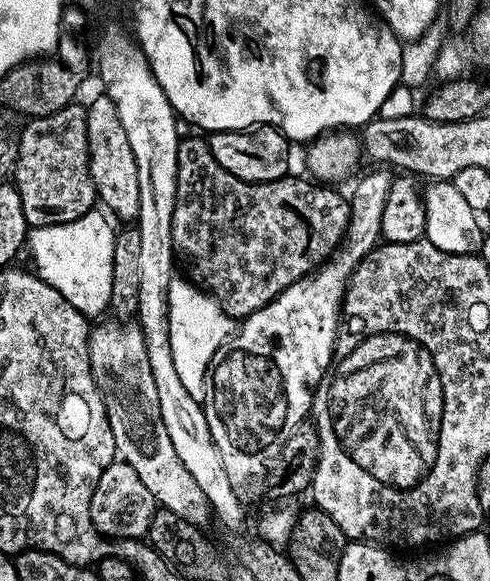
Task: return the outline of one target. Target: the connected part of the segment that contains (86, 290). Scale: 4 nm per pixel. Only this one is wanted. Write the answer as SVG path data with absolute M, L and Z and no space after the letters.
M91 210L80 218L76 218L67 224L57 224L56 226L44 226L43 228L30 228L28 232L28 252L34 259L36 275L48 286L60 290L68 302L76 310L80 310L87 318L98 318L109 309L110 295L112 294L112 246L114 245L115 229L110 229L111 221L107 213L102 210Z

